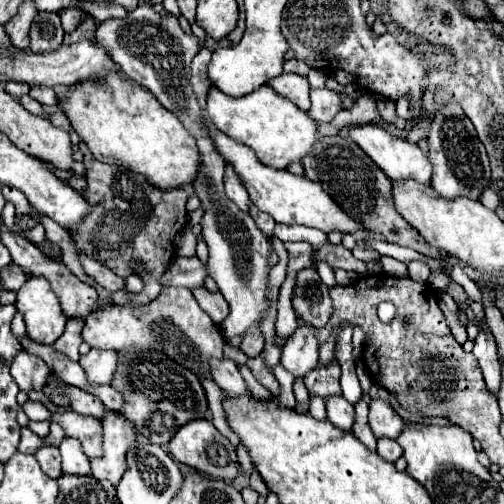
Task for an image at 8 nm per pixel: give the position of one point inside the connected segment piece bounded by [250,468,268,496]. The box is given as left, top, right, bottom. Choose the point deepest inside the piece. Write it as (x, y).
(256, 482)

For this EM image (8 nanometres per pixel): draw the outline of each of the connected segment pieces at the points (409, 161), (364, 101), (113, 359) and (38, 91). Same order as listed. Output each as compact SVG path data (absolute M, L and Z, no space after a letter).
M374 124L354 128L354 130L350 130L350 136L392 182L406 182L406 180L414 180L418 184L432 182L432 164L430 164L428 156L416 144L410 144L404 138L396 138L394 134L386 132L380 126L374 126Z
M362 95L354 102L352 110L342 110L332 122L320 124L318 132L322 136L336 136L336 134L340 134L342 128L352 126L352 124L378 123L381 117L377 109L377 102L371 97L370 95Z
M92 348L86 356L80 356L78 364L84 368L90 386L102 386L112 382L112 376L118 368L118 356L112 350Z
M32 86L30 88L30 96L36 98L40 104L58 104L58 94L54 88L46 88L46 86Z

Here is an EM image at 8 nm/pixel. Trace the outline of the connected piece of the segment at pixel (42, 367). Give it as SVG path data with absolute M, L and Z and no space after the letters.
M22 350L14 358L10 374L14 376L20 390L24 390L24 392L32 392L32 390L40 392L46 386L52 372L50 372L50 368L46 366L46 362L42 358Z

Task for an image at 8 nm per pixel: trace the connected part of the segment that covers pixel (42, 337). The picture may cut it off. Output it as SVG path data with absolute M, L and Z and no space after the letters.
M32 276L16 292L16 308L24 316L26 332L40 344L54 344L66 326L60 302L42 276Z

